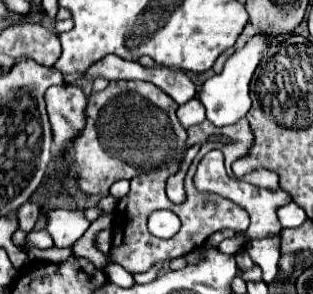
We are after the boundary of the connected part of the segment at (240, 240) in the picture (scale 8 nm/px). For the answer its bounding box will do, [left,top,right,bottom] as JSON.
[218,232,246,255]

